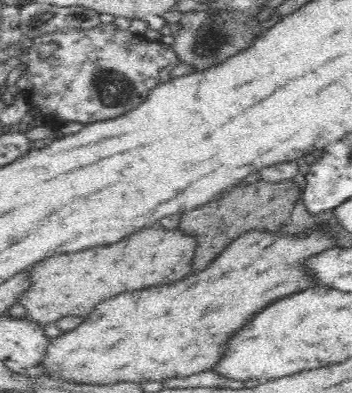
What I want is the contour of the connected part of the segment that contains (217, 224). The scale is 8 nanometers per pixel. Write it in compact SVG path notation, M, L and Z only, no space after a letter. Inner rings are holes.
M260 179L255 183L238 183L227 194L214 198L202 207L182 212L178 229L194 237L198 245L192 271L209 267L230 243L248 231L278 232L290 220L292 209L302 195L303 191L293 180L270 183Z

